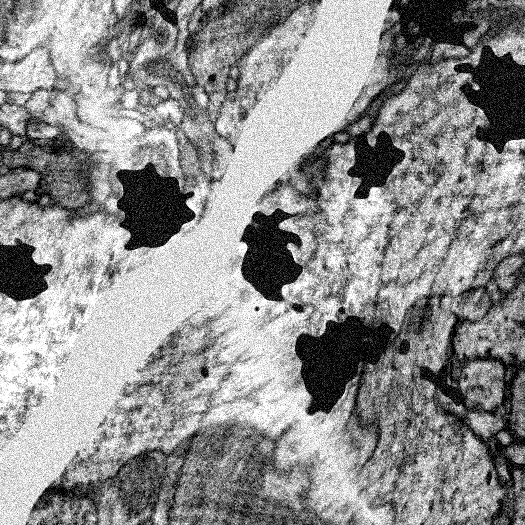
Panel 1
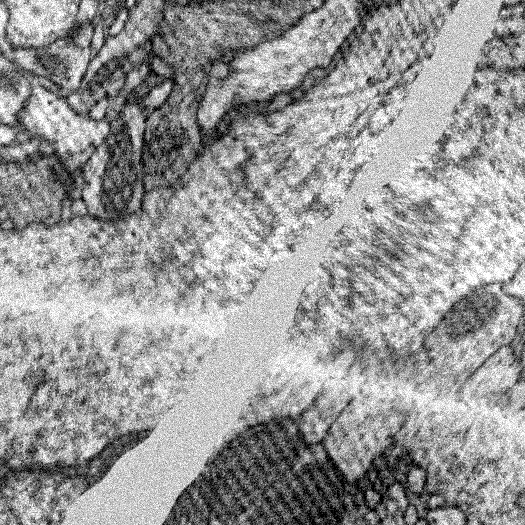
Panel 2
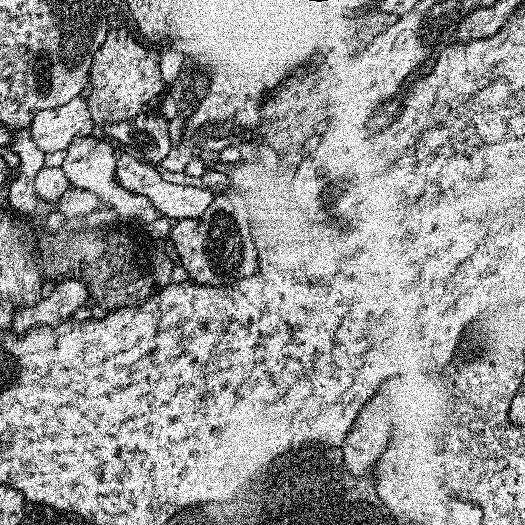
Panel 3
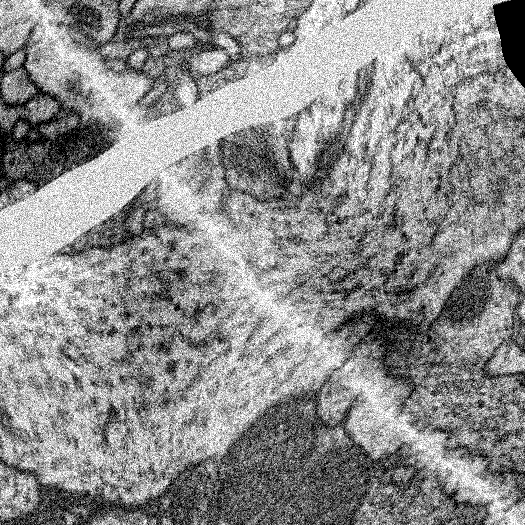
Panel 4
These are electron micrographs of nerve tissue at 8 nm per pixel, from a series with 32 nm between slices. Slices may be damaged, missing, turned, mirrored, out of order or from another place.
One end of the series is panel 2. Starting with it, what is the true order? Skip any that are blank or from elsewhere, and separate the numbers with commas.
2, 4, 3, 1

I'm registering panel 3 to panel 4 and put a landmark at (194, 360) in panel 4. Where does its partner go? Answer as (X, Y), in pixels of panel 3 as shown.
(202, 410)

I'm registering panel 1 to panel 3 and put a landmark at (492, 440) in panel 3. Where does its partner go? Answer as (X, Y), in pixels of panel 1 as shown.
(415, 430)

